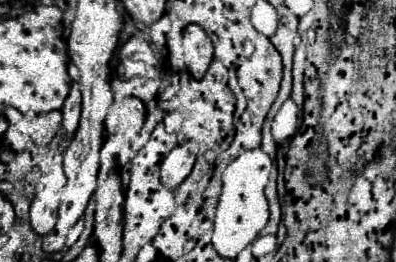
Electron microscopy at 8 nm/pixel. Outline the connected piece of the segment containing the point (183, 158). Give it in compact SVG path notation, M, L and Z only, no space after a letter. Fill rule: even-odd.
M194 141L178 143L160 165L160 181L168 189L176 189L192 171L198 155L198 145Z

